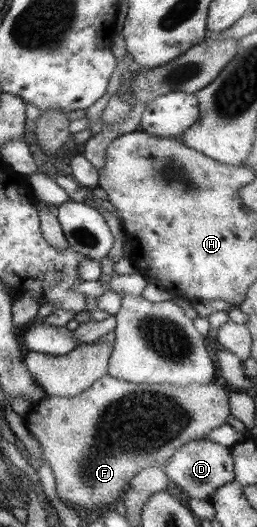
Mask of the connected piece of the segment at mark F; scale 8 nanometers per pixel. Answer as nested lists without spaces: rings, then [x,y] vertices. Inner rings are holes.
[[[105,374],[75,396],[45,396],[30,406],[24,424],[37,440],[42,459],[53,471],[55,492],[63,502],[87,510],[113,507],[129,480],[149,465],[161,465],[187,441],[200,440],[216,426],[226,424],[230,416],[227,391],[214,383],[173,386],[171,384],[136,385]]]

